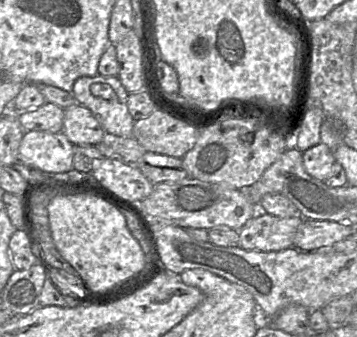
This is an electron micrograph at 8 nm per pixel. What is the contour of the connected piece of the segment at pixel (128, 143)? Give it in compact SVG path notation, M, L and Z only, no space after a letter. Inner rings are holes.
M105 133L95 146L104 158L119 160L125 164L137 164L147 152L133 137L119 137Z

